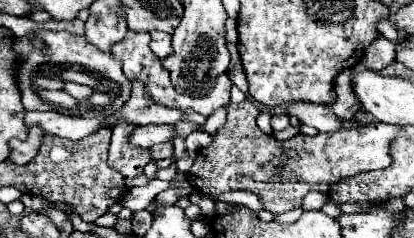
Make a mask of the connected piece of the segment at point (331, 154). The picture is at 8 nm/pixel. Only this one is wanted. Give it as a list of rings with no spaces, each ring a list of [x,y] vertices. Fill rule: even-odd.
[[[252,101],[230,103],[226,123],[216,131],[214,141],[196,153],[194,165],[188,171],[190,185],[208,195],[228,191],[250,191],[260,197],[260,203],[270,213],[286,213],[298,209],[308,191],[328,193],[330,185],[364,173],[386,169],[392,163],[388,155],[392,139],[398,135],[398,125],[362,123],[360,129],[342,129],[336,133],[318,133],[316,137],[296,135],[290,141],[278,141],[266,135],[256,125],[258,107]]]

